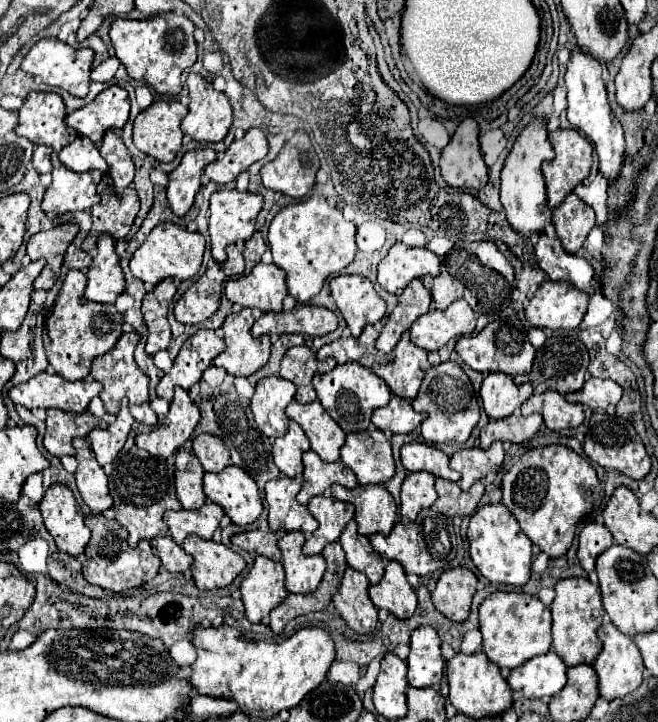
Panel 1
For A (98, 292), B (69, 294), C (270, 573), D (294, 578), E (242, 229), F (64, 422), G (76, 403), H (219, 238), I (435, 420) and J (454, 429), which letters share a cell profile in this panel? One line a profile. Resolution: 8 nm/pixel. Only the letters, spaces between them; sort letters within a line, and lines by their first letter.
A
B
C
D
E H
F
G
I J

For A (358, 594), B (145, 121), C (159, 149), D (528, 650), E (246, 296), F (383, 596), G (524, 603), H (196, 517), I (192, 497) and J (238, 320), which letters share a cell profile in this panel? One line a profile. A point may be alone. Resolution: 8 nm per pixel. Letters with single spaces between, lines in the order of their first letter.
A
B C
D G
E
F
H
I
J

